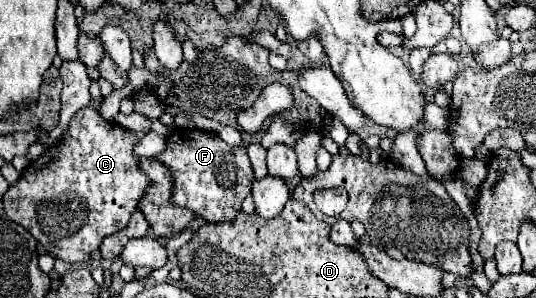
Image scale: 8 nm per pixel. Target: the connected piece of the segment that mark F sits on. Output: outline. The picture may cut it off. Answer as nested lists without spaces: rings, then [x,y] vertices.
[[[196,128],[172,130],[166,150],[158,156],[162,164],[170,166],[174,174],[174,198],[172,202],[192,210],[198,218],[208,222],[228,222],[238,214],[242,200],[252,194],[254,170],[246,148],[230,146],[220,136]]]

